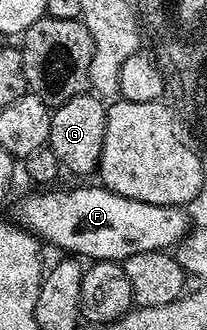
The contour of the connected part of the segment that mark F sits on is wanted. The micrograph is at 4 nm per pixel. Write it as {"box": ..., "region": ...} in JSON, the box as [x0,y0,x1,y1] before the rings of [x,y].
{"box":[16,186,191,262],"region":[[[104,186],[97,188],[69,188],[66,192],[37,190],[34,196],[25,196],[17,208],[16,223],[30,231],[46,245],[54,244],[62,248],[62,253],[84,258],[89,262],[98,260],[116,260],[124,262],[131,254],[159,252],[172,249],[180,244],[181,239],[191,231],[189,216],[180,204],[175,206],[155,206],[151,202],[139,202],[135,198],[123,198],[117,192]]]}

